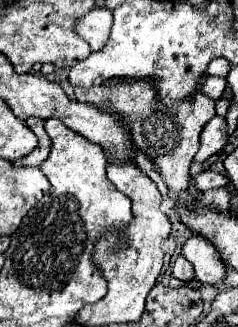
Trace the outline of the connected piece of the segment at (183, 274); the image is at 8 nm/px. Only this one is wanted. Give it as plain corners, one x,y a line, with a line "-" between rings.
180,255
176,261
174,261
174,267
172,267
172,275
176,279
182,279
182,281
192,281
194,279
194,271
192,271
192,265

